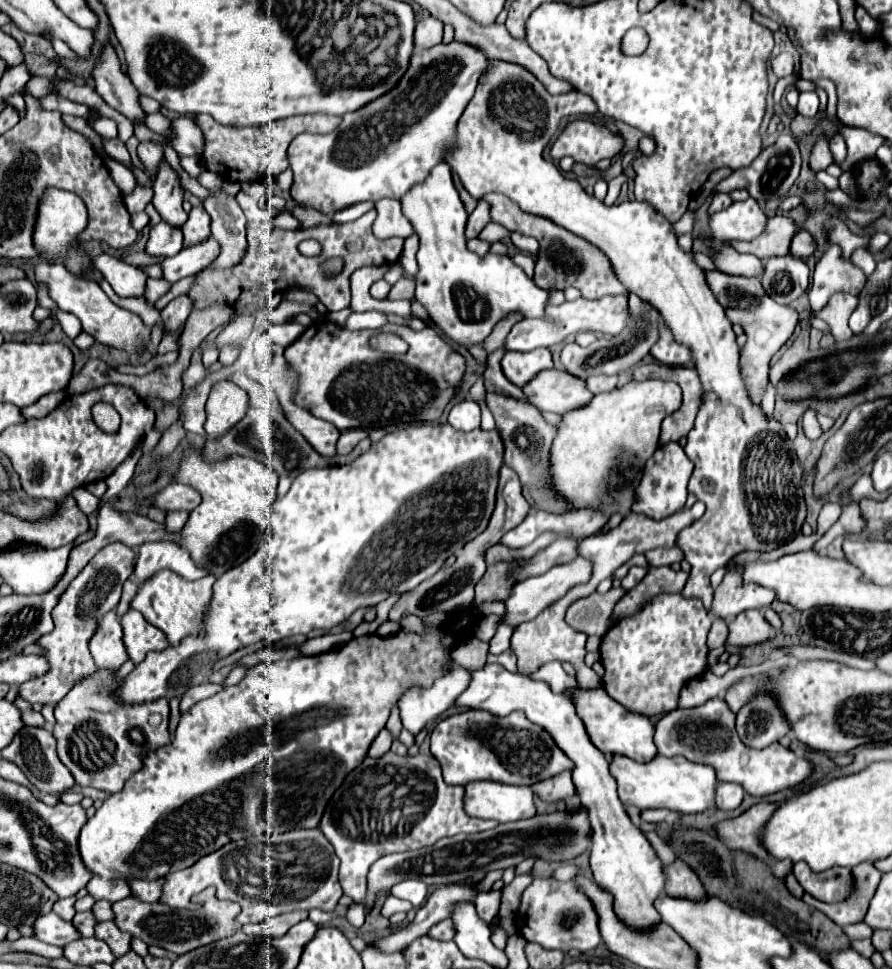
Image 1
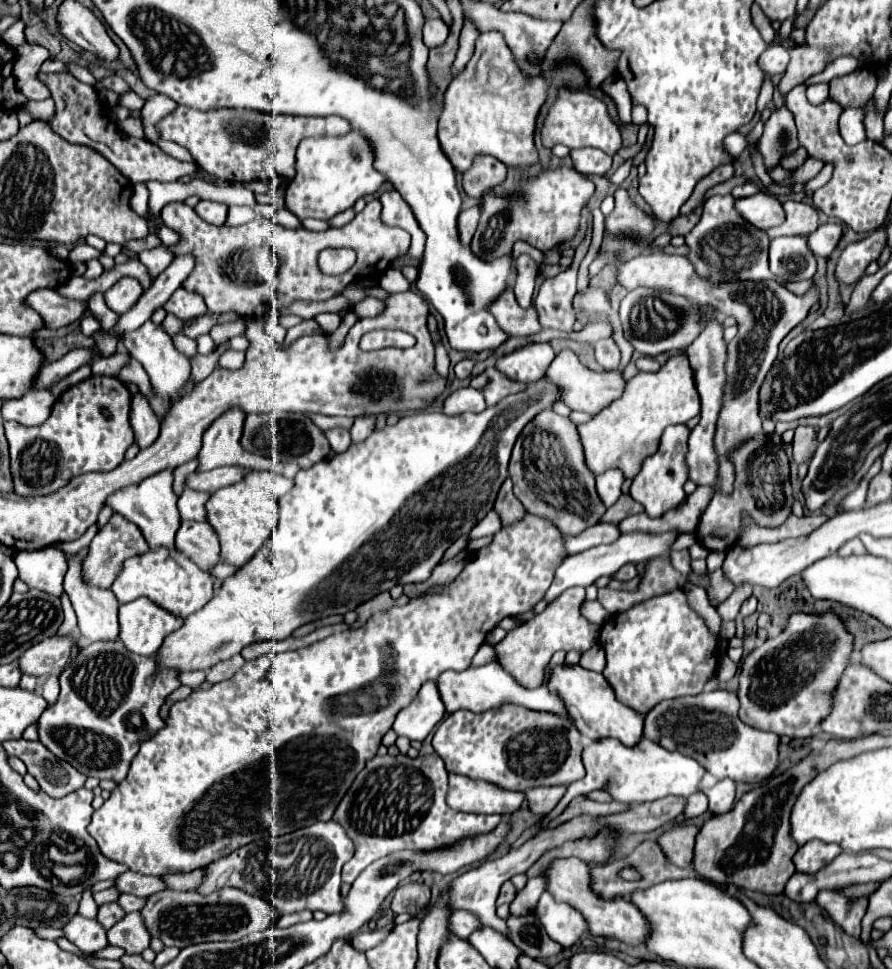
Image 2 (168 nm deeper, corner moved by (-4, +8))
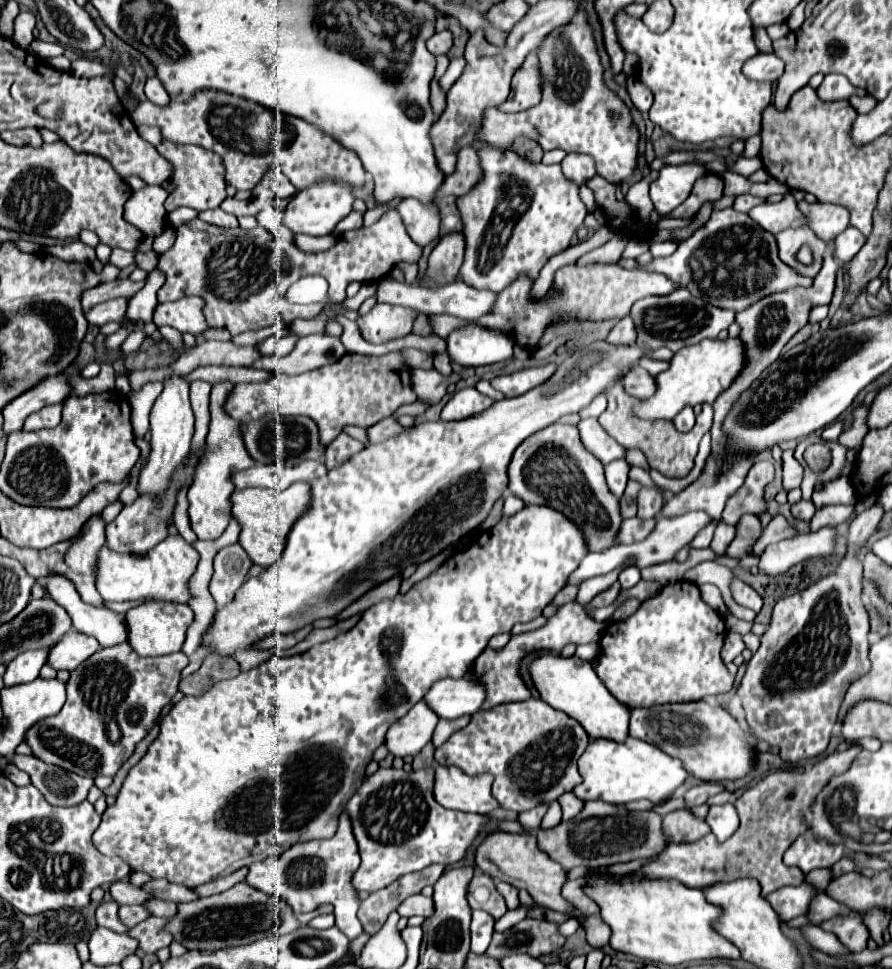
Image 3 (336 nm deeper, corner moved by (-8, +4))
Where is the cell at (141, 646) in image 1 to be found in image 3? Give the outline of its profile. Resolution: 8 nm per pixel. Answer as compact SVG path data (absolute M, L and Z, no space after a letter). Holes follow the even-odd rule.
M148 601L130 611L126 611L126 627L128 627L128 643L140 657L158 657L176 653L182 649L186 631L194 621L194 611L182 603L168 601Z

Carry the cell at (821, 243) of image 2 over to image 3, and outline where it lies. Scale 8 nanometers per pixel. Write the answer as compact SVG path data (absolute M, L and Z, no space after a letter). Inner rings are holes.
M848 227L846 231L842 231L836 239L834 239L834 259L838 263L848 263L858 251L860 247L866 243L866 237L854 229L854 227Z

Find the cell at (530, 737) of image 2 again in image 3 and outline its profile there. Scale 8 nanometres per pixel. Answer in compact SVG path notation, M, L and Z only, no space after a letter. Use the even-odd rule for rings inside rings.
M542 699L504 703L472 715L470 723L436 749L440 765L456 765L468 775L494 775L492 795L504 809L526 811L540 803L556 801L580 783L578 759L588 747L588 733L566 713L552 709Z

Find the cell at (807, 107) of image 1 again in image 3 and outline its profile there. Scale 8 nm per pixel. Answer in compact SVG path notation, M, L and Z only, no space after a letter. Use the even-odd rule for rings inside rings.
M826 75L816 93L822 101L840 101L840 99L850 99L852 95L860 97L868 95L865 89L852 87L852 83L848 83L844 75Z

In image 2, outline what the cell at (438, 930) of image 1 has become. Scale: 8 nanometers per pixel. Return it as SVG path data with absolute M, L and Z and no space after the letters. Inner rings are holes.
M456 911L452 915L452 933L462 939L468 939L470 933L478 929L478 925L480 921L476 919L476 915L472 915L472 911Z

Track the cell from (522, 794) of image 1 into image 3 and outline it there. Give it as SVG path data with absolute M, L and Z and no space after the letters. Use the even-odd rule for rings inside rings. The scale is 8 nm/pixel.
M438 765L436 767L434 797L446 809L458 809L458 811L466 811L466 813L490 813L494 809L500 809L500 805L496 803L496 799L492 799L488 781L492 781L490 775L470 777L470 775L464 775L458 767L442 767L442 765Z

